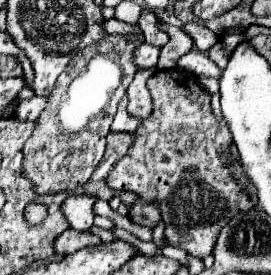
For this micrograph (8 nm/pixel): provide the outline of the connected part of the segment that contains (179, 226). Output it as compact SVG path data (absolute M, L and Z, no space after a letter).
M180 68L158 70L148 80L148 90L154 100L152 114L142 122L136 130L136 142L132 150L114 166L108 174L108 184L114 190L132 190L146 200L158 200L162 220L166 224L166 240L172 246L184 248L192 256L206 258L212 254L216 236L224 222L228 222L236 212L250 210L254 206L252 198L236 186L236 178L228 174L232 170L232 162L228 162L228 146L232 146L232 134L228 128L222 128L210 108L210 94L198 84L198 78L192 72L184 72Z

